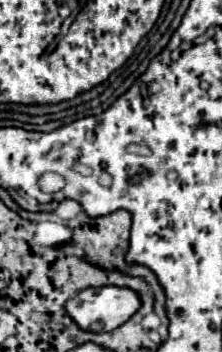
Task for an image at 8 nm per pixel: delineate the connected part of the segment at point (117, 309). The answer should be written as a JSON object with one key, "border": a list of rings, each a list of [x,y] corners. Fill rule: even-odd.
{"border":[[[89,287],[65,303],[67,315],[83,331],[113,331],[123,325],[141,301],[135,291],[121,287]]]}

